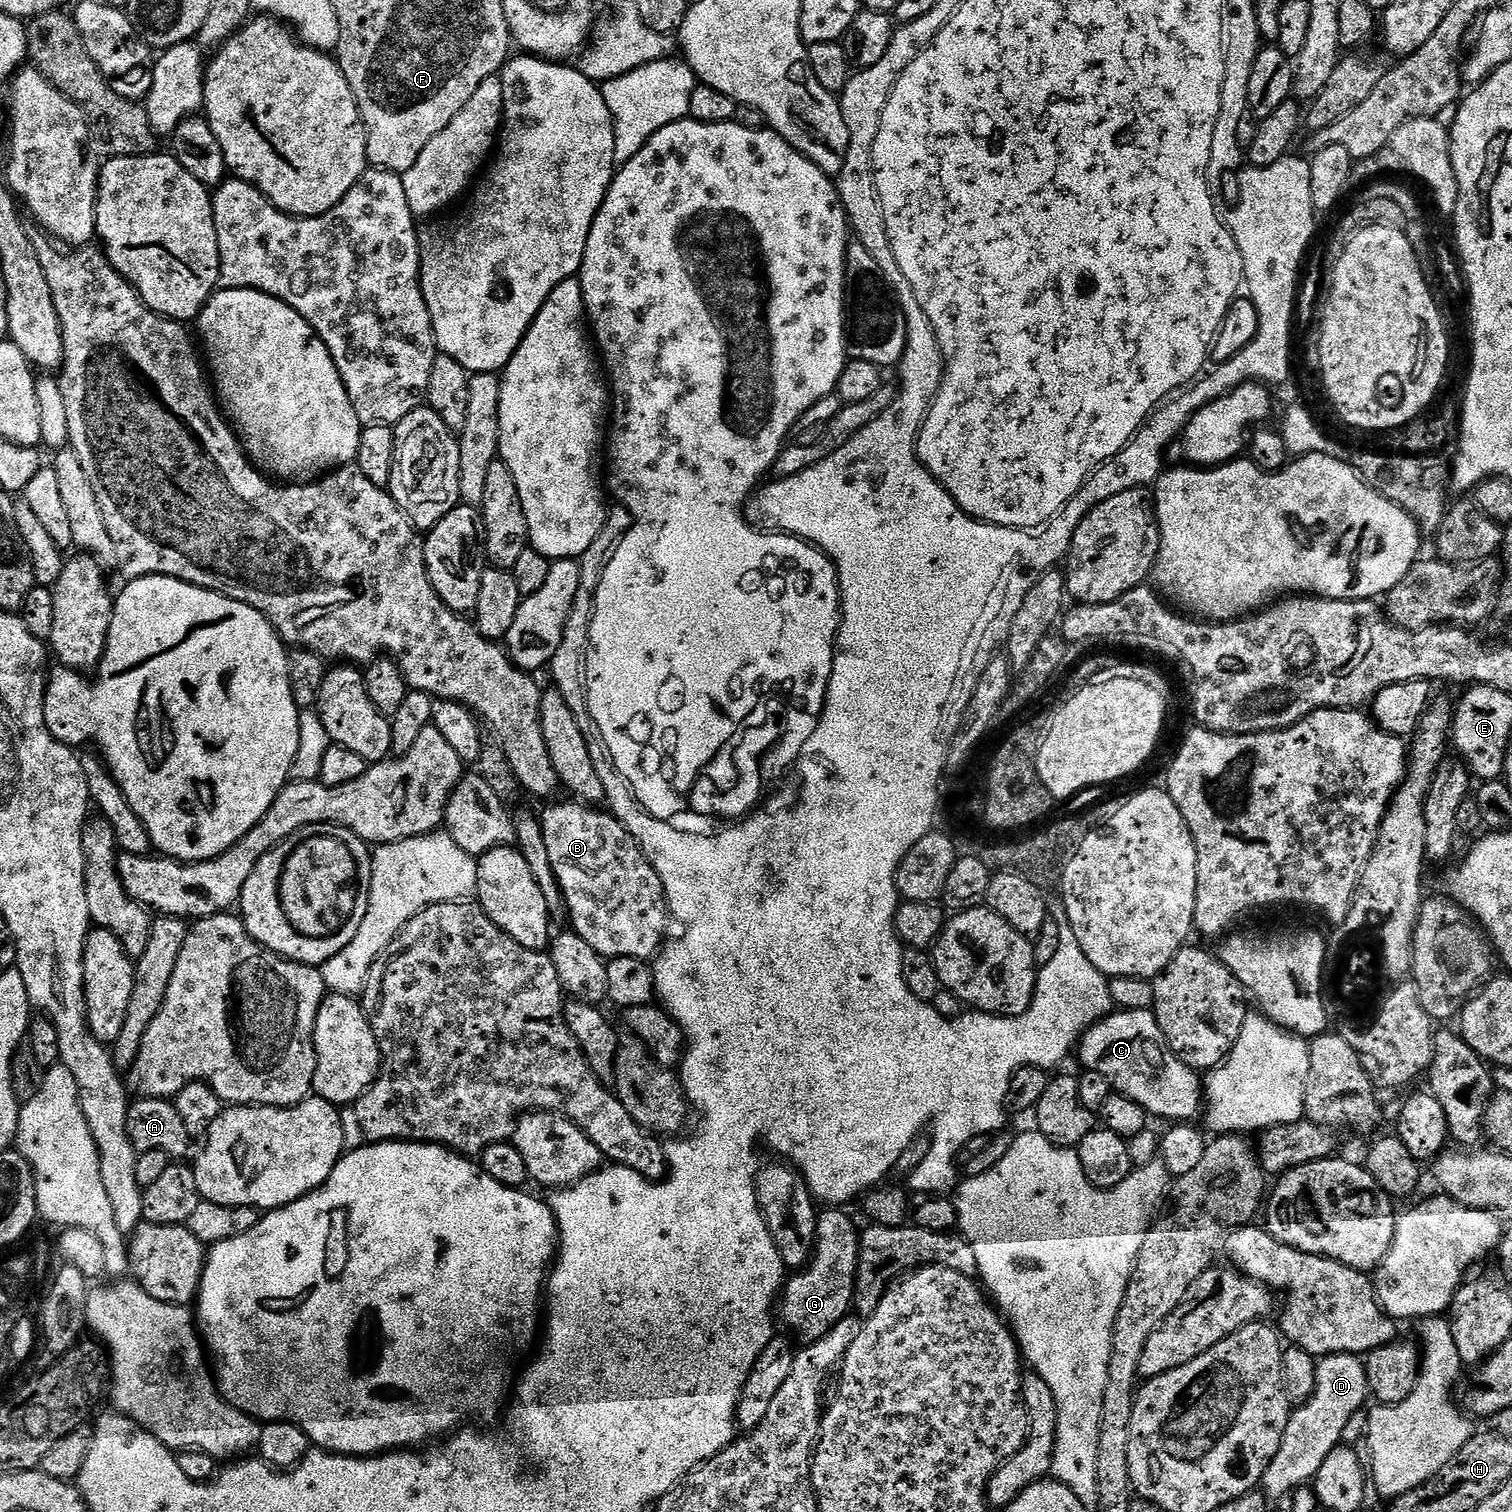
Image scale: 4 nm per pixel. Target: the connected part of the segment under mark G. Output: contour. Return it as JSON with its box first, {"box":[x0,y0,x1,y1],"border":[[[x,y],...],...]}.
{"box":[778,1210,860,1345],"border":[[[824,1210],[816,1218],[816,1238],[810,1263],[803,1270],[787,1277],[786,1283],[778,1297],[778,1320],[789,1328],[789,1333],[797,1332],[810,1345],[818,1338],[830,1334],[842,1318],[853,1311],[856,1299],[856,1271],[860,1261],[860,1232],[856,1224],[844,1213],[844,1210]]]}

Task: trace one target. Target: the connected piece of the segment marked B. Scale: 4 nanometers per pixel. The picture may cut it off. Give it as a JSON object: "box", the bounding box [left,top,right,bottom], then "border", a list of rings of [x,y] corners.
{"box":[539,802,670,961],"border":[[[583,802],[571,803],[556,804],[539,817],[547,853],[550,854],[550,864],[557,876],[561,894],[564,895],[567,915],[572,915],[571,931],[586,938],[586,942],[594,946],[599,956],[629,956],[651,961],[665,943],[664,931],[668,928],[668,919],[670,920],[668,899],[662,878],[658,878],[658,870],[648,861],[640,843],[611,811]]]}

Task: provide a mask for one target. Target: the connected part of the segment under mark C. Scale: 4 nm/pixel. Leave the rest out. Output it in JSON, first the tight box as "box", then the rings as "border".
{"box":[1078,1010,1202,1122],"border":[[[1123,1010],[1113,1011],[1103,1020],[1092,1025],[1078,1043],[1078,1053],[1085,1069],[1102,1074],[1111,1087],[1119,1095],[1128,1096],[1138,1106],[1148,1111],[1149,1117],[1161,1116],[1167,1122],[1192,1122],[1202,1112],[1202,1080],[1198,1078],[1197,1069],[1183,1064],[1177,1056],[1172,1053],[1162,1030],[1158,1026],[1155,1015],[1147,1012],[1125,1012]]]}

